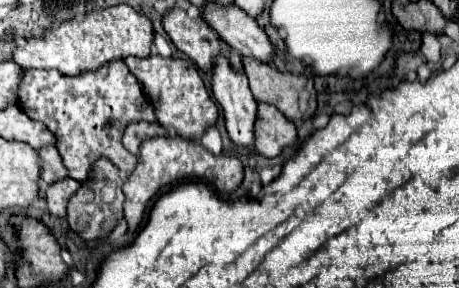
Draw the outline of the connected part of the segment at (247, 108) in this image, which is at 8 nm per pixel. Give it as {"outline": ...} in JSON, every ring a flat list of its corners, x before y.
{"outline":[[220,54,212,72,212,94,224,110,226,130,236,146,254,150,254,114,258,102,250,94,248,78,230,68,228,60]]}

